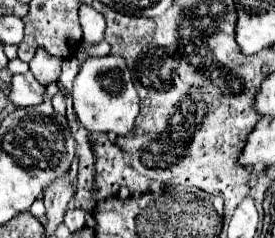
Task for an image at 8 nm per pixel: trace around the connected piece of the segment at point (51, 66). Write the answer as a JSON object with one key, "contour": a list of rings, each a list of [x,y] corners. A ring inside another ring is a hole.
{"contour":[[[37,49],[35,59],[31,59],[29,67],[31,67],[31,73],[35,75],[35,79],[41,85],[49,85],[51,81],[57,81],[59,79],[61,63],[63,63],[61,59],[49,55],[45,49]]]}

